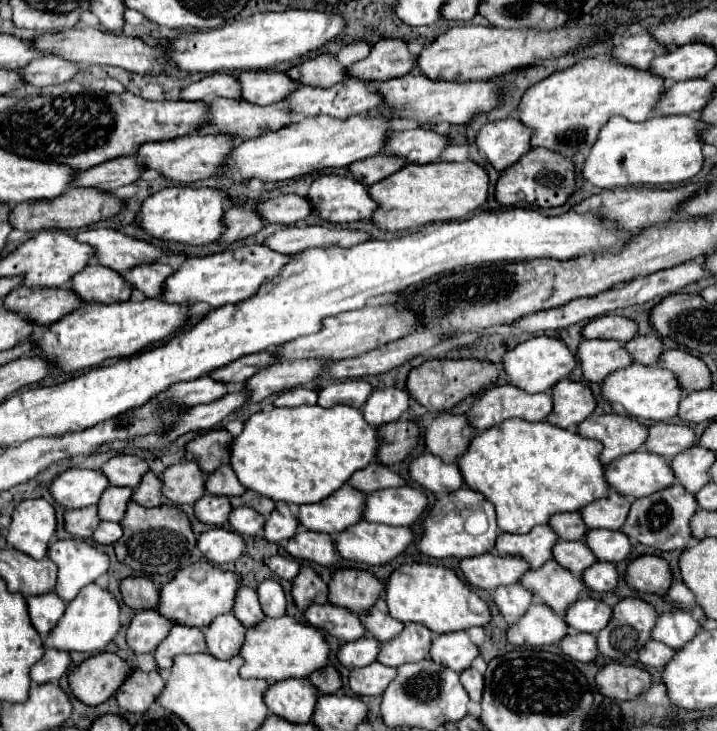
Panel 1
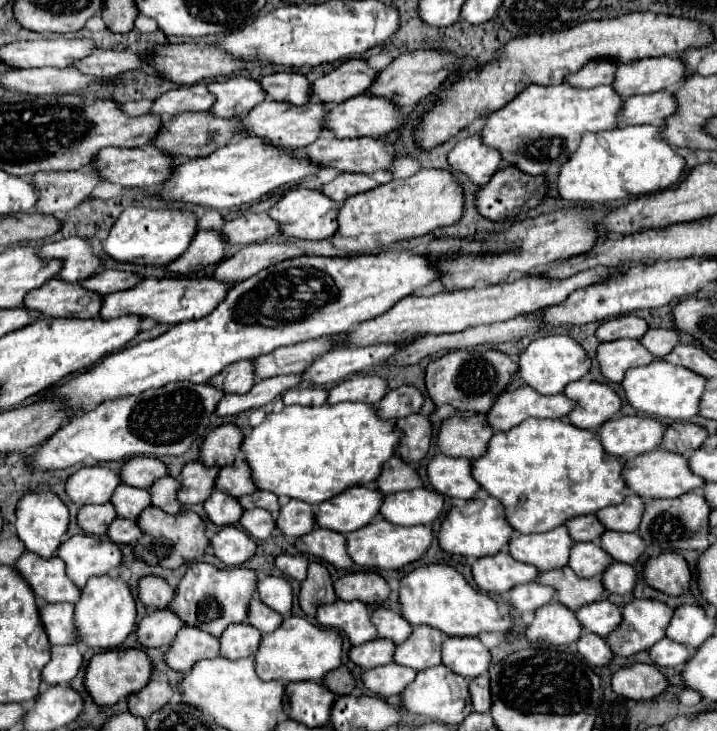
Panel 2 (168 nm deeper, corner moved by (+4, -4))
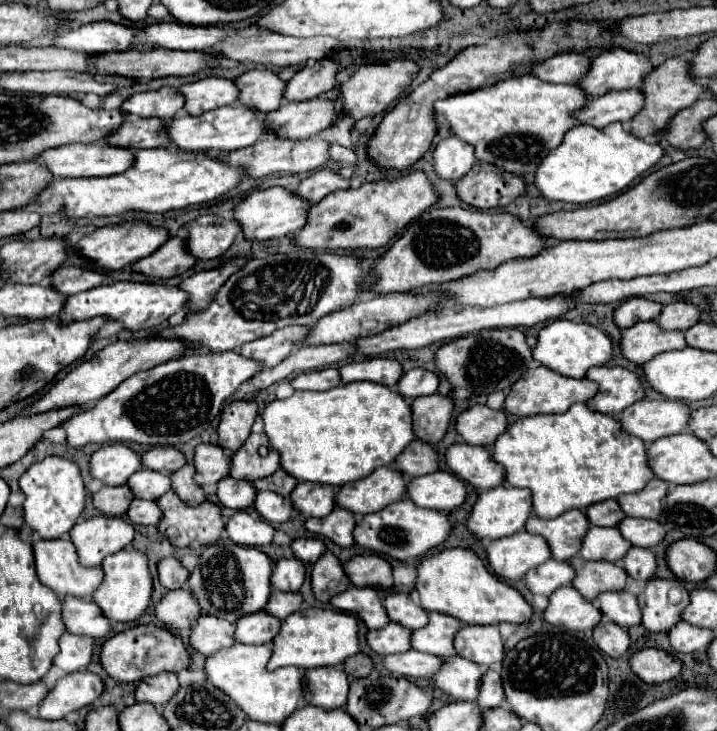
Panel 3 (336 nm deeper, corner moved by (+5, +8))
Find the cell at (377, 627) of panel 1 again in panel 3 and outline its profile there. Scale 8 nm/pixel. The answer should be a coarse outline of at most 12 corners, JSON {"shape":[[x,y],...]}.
{"shape":[[389,594],[383,604],[393,622],[423,628],[429,612],[409,594]]}

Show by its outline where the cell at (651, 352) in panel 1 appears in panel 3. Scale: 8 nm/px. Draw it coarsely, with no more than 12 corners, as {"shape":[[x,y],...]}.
{"shape":[[679,300],[667,304],[657,322],[665,330],[687,330],[701,310]]}

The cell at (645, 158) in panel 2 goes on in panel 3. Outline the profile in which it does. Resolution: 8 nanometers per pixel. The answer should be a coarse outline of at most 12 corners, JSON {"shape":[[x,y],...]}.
{"shape":[[573,126],[535,170],[549,202],[623,192],[663,148],[627,132]]}

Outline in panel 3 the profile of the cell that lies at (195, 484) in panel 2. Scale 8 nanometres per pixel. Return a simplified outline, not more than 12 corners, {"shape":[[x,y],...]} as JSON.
{"shape":[[217,444],[195,450],[195,480],[201,486],[229,476],[231,458]]}

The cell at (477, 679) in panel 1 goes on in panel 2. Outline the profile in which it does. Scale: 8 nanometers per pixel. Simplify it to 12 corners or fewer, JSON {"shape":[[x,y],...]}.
{"shape":[[484,672],[470,680],[474,712],[490,710],[490,678]]}

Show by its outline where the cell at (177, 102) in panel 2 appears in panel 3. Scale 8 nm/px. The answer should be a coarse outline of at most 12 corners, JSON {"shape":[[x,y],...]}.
{"shape":[[177,88],[141,92],[121,104],[123,114],[171,120],[183,108]]}

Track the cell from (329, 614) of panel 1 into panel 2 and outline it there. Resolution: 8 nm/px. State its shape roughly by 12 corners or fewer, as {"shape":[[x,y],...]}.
{"shape":[[362,602],[318,606],[316,620],[354,646],[376,638]]}

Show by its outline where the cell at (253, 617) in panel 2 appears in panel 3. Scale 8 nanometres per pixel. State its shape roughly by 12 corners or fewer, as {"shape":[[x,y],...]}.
{"shape":[[271,592],[265,610],[279,620],[303,606],[299,592]]}

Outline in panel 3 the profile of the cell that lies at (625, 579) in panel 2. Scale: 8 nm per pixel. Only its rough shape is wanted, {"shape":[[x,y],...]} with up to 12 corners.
{"shape":[[631,548],[623,568],[631,578],[649,580],[657,556],[649,548]]}

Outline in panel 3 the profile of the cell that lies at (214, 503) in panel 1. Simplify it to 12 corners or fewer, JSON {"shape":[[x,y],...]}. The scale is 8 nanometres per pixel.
{"shape":[[227,476],[217,484],[223,506],[245,510],[257,488],[249,480]]}

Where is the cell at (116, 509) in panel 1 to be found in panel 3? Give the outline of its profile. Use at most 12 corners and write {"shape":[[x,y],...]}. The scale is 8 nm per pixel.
{"shape":[[149,468],[129,478],[135,498],[157,500],[171,490],[171,476]]}

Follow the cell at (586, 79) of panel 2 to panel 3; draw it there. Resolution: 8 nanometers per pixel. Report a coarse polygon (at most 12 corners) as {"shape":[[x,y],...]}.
{"shape":[[561,52],[535,62],[531,76],[543,82],[573,84],[591,60]]}

